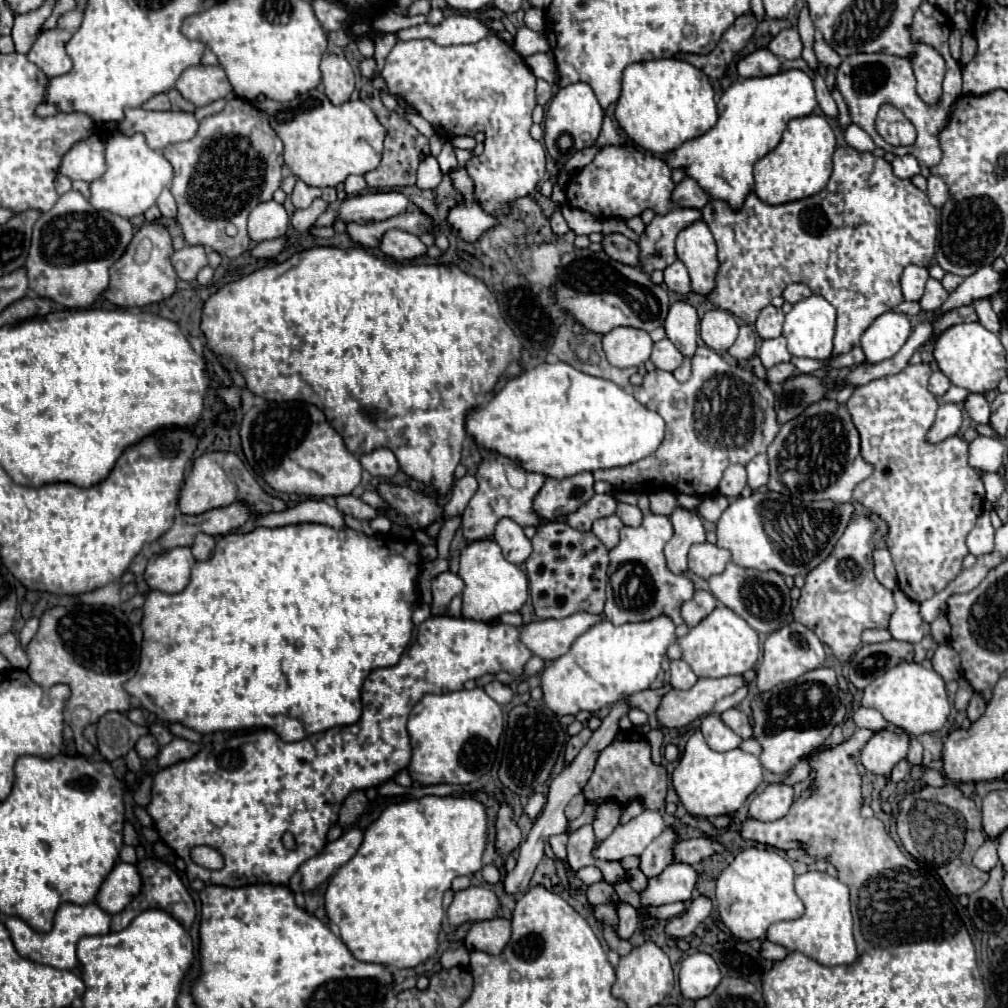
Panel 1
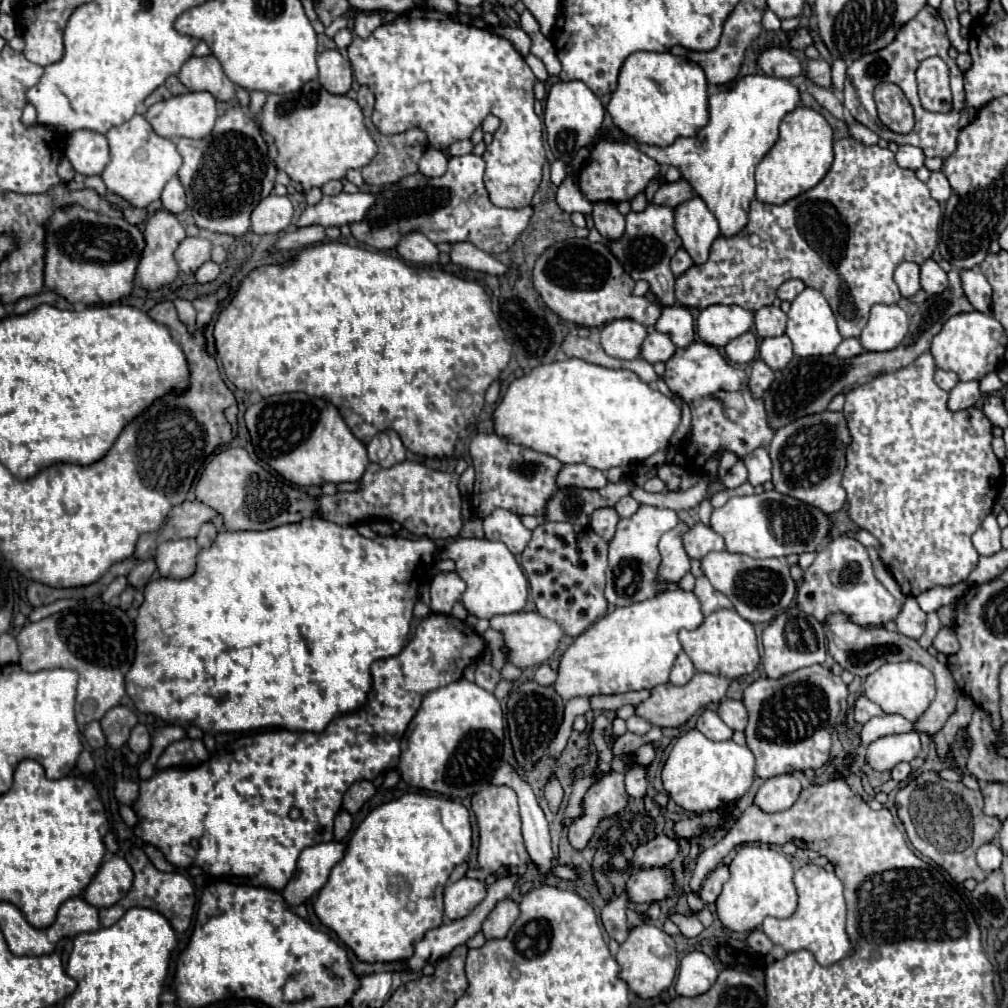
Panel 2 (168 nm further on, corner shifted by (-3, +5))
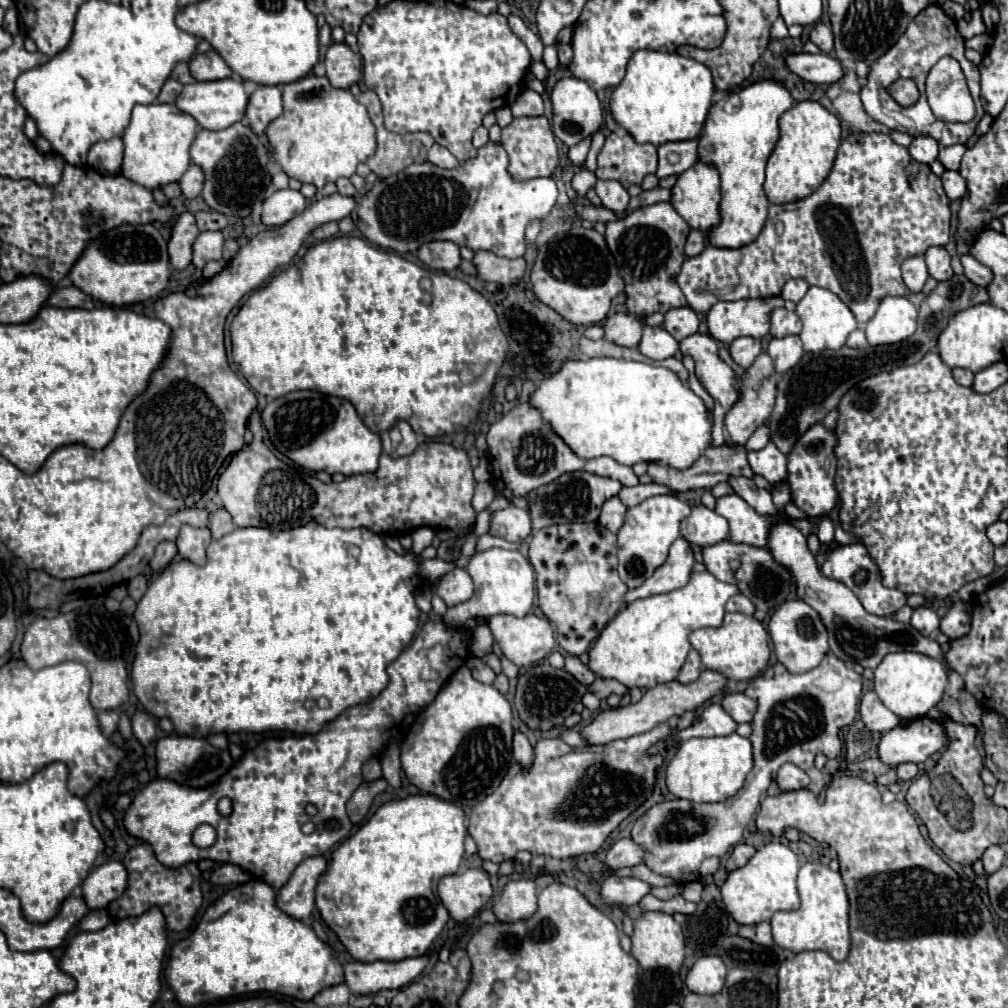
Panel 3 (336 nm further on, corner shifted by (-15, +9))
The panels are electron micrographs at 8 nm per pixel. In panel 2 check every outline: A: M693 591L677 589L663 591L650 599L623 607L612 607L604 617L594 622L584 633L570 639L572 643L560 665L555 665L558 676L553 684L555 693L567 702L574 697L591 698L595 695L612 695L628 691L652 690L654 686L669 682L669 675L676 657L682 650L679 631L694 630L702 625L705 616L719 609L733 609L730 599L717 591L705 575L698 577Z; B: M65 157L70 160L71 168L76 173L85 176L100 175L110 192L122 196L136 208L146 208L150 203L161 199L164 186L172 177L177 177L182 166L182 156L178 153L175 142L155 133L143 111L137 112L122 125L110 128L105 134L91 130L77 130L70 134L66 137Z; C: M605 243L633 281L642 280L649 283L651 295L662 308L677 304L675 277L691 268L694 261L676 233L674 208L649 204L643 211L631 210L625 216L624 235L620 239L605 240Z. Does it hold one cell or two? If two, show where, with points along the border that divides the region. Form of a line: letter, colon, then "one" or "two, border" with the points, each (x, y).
A: two, border (692, 592), (699, 600), (701, 611), (705, 615)
B: two, border (105, 134), (109, 160), (101, 171), (101, 175)
C: two, border (681, 246), (670, 259), (669, 267), (675, 276)

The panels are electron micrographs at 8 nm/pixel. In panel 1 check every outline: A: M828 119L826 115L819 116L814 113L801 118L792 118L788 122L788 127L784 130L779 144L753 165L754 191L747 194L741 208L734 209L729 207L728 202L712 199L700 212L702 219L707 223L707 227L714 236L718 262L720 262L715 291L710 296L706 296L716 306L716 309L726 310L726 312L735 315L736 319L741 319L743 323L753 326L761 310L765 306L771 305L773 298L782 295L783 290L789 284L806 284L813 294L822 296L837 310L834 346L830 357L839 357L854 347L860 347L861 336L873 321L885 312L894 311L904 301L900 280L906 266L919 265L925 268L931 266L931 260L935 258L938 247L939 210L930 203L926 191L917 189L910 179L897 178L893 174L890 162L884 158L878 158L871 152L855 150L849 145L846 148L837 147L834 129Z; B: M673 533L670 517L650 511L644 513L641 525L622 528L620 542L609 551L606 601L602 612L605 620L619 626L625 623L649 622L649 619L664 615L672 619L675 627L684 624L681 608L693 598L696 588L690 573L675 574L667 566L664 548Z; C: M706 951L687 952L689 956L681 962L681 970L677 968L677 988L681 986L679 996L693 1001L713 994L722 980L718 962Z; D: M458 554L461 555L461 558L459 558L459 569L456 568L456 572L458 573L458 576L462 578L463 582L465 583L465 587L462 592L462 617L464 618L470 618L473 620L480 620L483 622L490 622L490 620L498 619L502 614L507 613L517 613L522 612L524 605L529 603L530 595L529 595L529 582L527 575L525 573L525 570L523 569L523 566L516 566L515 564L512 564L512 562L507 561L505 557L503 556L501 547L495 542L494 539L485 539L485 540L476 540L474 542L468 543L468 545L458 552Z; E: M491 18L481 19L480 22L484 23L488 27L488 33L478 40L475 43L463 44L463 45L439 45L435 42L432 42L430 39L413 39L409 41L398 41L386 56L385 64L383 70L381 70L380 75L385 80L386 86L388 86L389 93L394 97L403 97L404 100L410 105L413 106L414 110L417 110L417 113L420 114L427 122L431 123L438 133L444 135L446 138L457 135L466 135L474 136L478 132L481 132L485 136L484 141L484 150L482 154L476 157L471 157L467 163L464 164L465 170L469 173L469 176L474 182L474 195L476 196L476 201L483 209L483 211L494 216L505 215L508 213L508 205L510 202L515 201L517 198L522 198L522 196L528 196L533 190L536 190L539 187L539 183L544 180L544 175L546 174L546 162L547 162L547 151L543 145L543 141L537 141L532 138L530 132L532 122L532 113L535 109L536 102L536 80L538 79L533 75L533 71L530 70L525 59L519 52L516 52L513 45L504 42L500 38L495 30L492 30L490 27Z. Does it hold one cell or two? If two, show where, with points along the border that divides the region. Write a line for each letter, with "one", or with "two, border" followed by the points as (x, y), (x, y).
A: two, border (836, 146), (828, 182), (816, 194), (772, 204), (760, 199), (754, 191)
B: one
C: one
D: one
E: one

